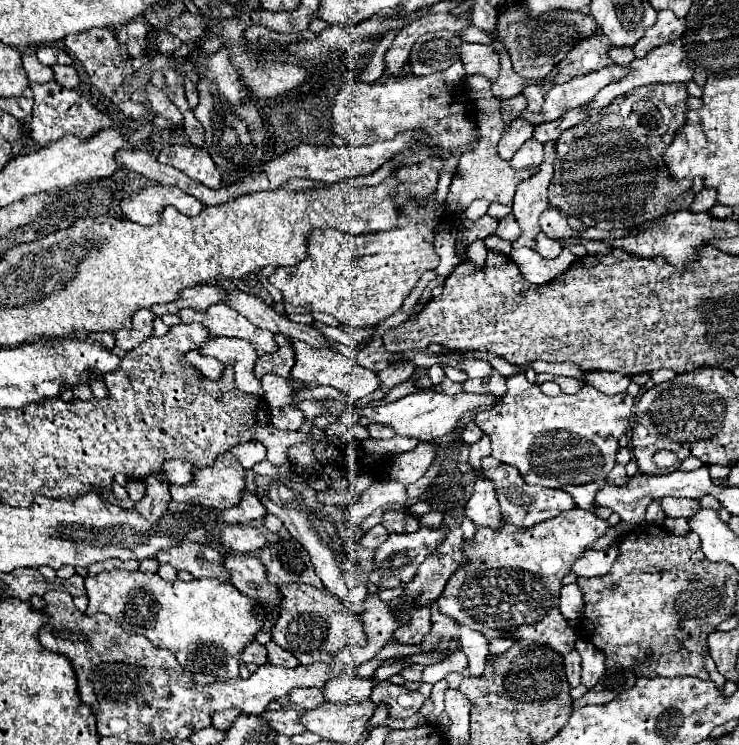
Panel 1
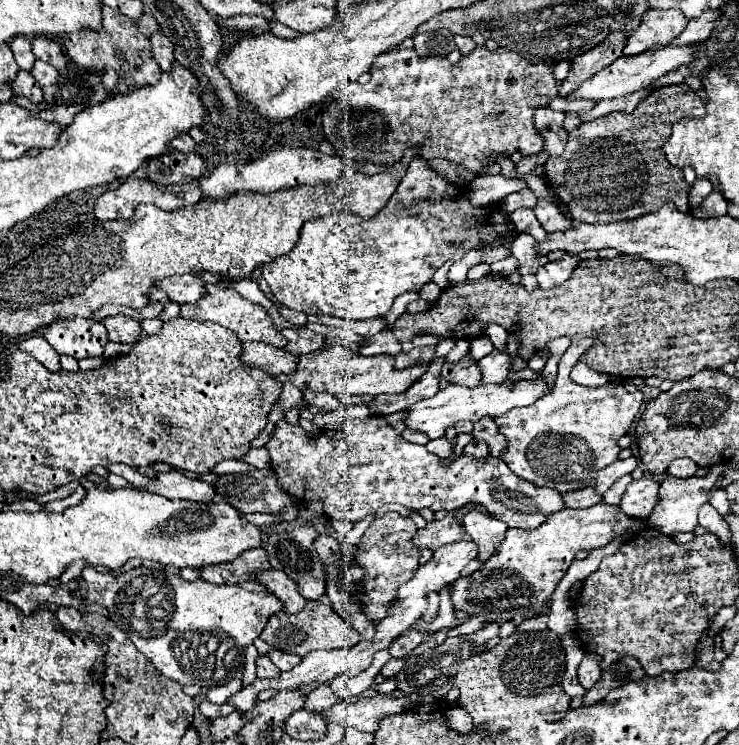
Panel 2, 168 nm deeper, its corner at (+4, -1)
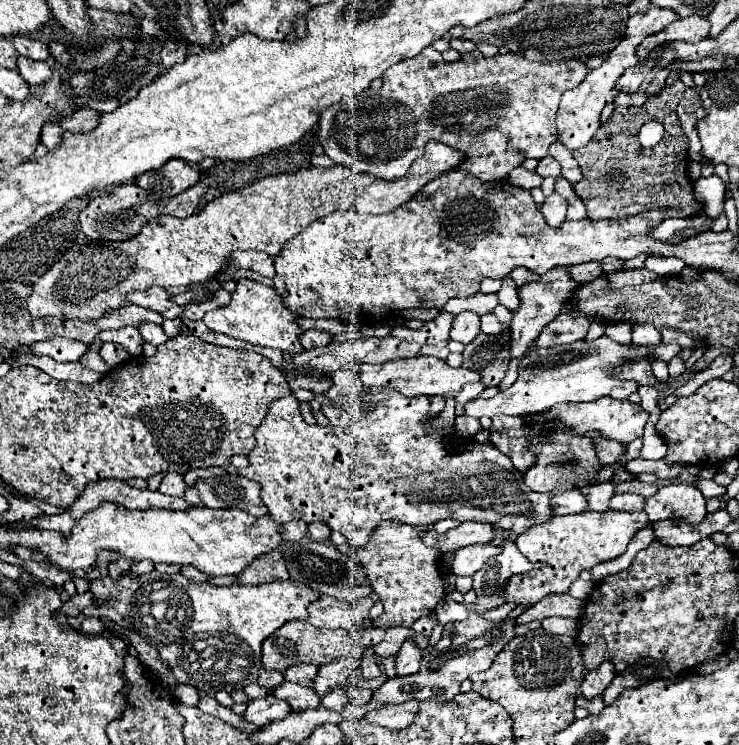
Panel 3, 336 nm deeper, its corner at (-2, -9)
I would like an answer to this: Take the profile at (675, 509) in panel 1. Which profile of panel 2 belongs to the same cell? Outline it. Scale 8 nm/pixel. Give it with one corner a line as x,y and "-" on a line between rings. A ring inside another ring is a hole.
640,478
640,480
634,480
624,496
622,496
622,502
620,502
620,508
622,512
626,512
628,516
634,516
634,518
648,518
652,508
656,506
658,502
658,490
656,490
656,482
652,478

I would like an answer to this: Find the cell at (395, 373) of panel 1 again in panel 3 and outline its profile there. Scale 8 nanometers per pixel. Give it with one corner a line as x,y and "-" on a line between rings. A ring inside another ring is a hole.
440,342
436,346
422,346
418,354
420,356
438,356
444,360
448,356
448,346
446,346
446,342

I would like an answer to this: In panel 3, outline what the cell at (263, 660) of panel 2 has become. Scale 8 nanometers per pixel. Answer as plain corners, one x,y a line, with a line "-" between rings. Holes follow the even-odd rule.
286,680
274,688
274,696
286,700
292,710
306,710
306,708
322,706
320,698
316,698
316,694
312,694
312,688
296,686
296,684
286,682

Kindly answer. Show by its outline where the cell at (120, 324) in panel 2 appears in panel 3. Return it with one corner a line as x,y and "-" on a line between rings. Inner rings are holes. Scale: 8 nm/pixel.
126,326
126,328
120,328
120,330
110,330
110,332
100,332
98,338
102,342
120,344
132,356
142,354
142,336
140,336
138,328
134,328
134,326

